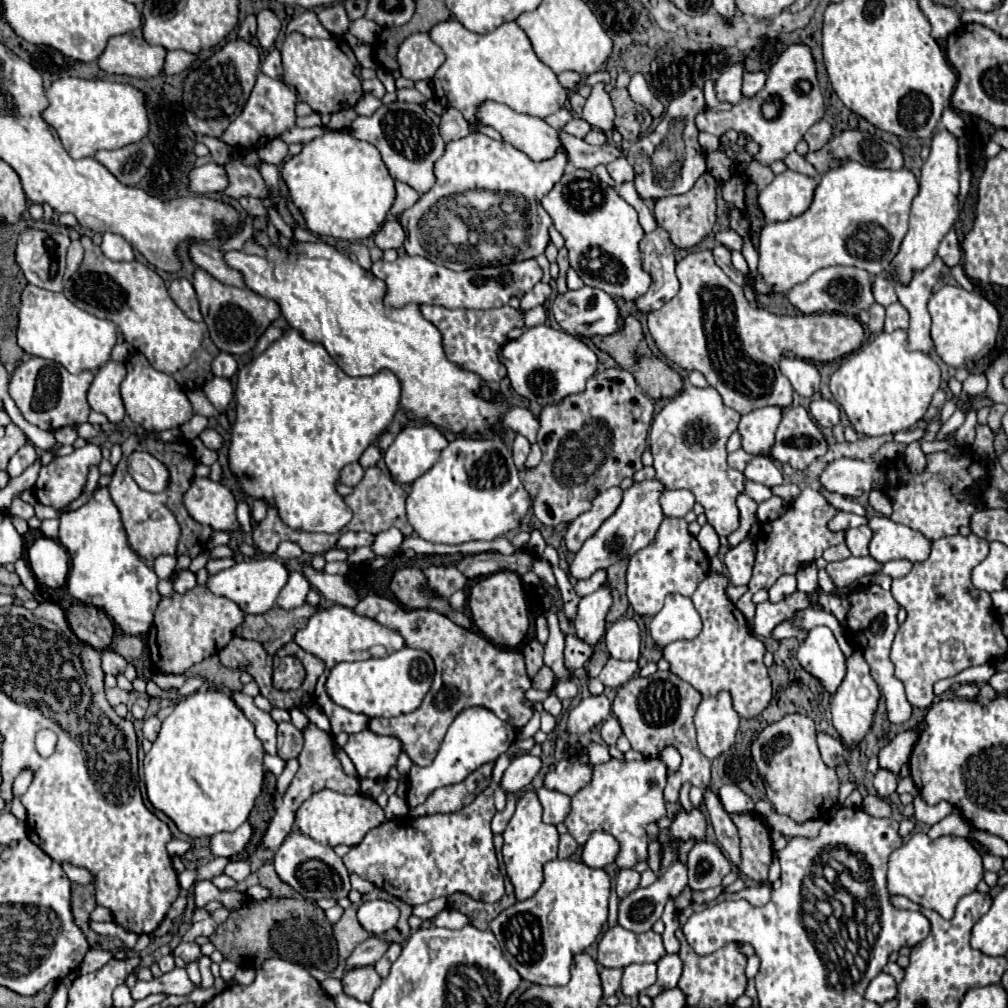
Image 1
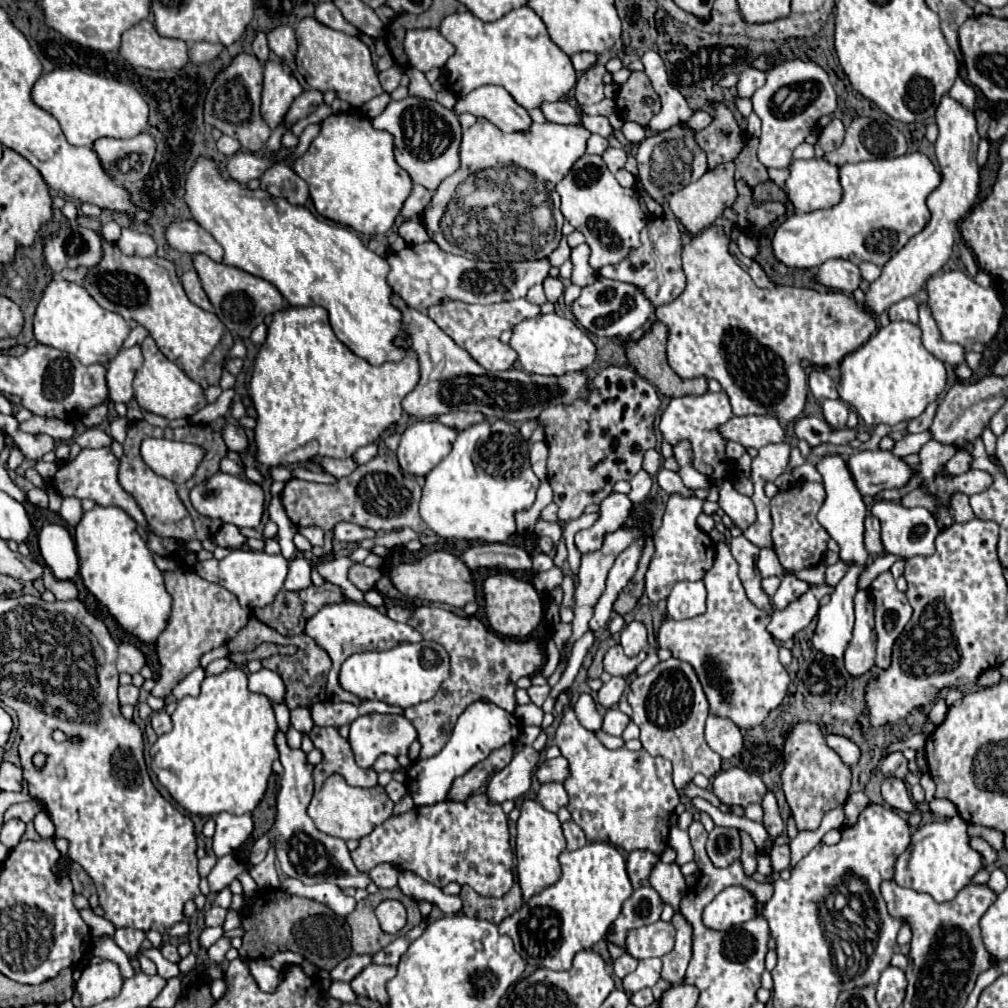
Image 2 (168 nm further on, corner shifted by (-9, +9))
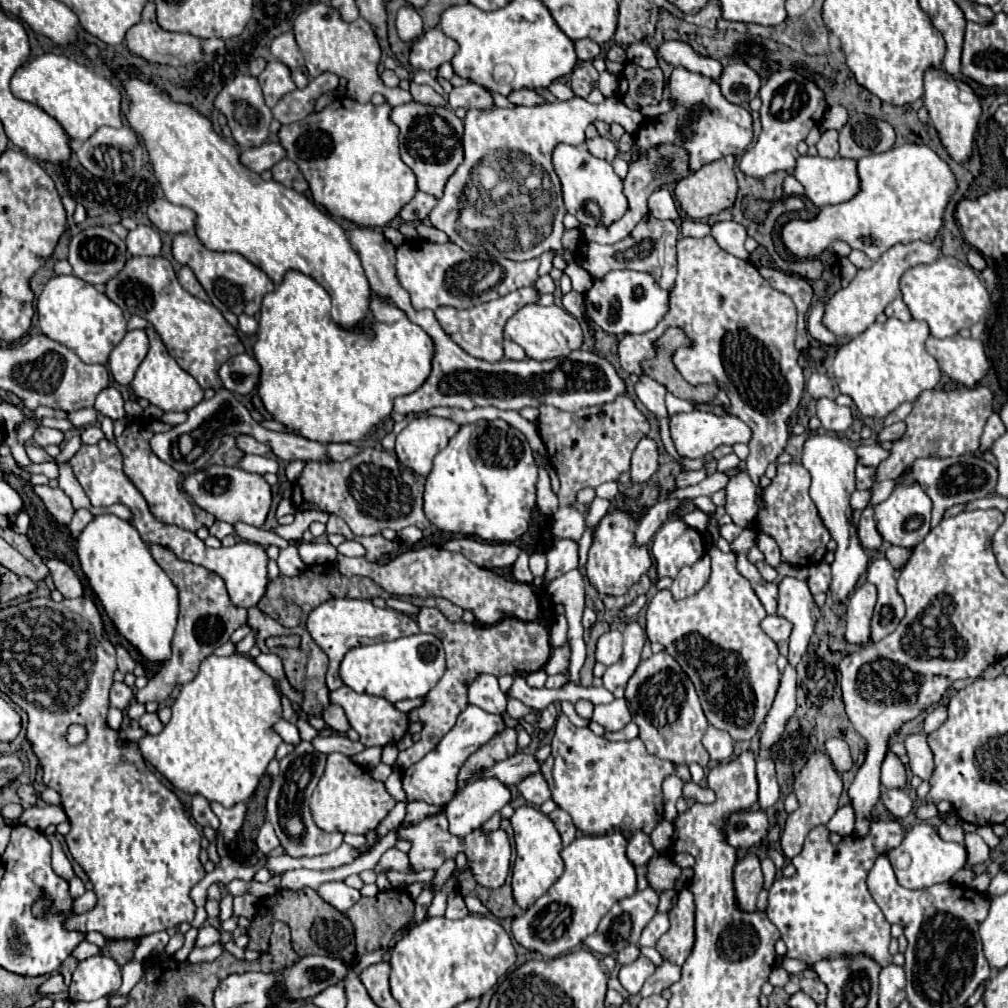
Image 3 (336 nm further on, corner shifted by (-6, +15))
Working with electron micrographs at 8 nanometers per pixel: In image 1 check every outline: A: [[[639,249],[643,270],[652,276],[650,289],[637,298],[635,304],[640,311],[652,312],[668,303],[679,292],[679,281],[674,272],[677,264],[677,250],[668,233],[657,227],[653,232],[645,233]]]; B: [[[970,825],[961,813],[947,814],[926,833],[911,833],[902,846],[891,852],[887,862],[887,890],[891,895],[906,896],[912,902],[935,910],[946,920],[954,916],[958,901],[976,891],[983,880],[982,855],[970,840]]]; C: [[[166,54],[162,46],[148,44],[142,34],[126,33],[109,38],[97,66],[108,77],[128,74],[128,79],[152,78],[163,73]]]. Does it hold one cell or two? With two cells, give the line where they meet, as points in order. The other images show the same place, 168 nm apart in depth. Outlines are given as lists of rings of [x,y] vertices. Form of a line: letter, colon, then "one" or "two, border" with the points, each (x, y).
A: one
B: two, border (926, 835), (931, 838), (941, 835), (958, 835), (969, 840)
C: one

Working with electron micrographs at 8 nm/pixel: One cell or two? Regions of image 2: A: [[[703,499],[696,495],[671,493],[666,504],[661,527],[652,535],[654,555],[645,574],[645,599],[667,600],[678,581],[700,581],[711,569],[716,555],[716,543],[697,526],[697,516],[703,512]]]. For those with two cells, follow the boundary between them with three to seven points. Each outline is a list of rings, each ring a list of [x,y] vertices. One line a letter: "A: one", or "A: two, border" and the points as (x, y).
A: one

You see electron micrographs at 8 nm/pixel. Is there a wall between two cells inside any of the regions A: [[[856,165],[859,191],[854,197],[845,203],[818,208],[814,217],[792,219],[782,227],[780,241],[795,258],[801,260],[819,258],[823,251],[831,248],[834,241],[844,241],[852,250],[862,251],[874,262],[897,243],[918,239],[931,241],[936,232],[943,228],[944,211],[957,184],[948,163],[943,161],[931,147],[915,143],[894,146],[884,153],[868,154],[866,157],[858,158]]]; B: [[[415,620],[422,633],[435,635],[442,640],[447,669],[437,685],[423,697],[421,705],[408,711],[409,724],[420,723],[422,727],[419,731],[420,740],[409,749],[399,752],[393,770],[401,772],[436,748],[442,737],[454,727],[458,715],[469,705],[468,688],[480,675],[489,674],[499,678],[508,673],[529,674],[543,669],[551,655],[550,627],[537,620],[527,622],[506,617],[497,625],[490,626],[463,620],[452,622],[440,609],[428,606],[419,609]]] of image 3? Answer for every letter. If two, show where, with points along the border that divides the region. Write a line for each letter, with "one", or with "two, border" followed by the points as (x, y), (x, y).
A: one
B: one

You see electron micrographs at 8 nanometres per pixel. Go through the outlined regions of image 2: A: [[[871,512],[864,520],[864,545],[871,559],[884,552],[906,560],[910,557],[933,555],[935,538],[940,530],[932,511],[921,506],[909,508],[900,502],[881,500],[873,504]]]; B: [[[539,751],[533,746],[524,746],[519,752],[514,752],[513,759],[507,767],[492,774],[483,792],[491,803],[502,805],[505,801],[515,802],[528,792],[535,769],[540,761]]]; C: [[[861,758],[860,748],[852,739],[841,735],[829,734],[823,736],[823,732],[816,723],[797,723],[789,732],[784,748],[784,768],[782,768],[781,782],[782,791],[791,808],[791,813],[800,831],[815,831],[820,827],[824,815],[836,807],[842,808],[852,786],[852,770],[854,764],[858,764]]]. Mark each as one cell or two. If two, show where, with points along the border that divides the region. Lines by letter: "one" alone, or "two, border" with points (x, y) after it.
A: two, border (871, 515), (879, 522), (880, 541), (885, 551)
B: one
C: two, border (826, 736), (826, 744), (850, 767)

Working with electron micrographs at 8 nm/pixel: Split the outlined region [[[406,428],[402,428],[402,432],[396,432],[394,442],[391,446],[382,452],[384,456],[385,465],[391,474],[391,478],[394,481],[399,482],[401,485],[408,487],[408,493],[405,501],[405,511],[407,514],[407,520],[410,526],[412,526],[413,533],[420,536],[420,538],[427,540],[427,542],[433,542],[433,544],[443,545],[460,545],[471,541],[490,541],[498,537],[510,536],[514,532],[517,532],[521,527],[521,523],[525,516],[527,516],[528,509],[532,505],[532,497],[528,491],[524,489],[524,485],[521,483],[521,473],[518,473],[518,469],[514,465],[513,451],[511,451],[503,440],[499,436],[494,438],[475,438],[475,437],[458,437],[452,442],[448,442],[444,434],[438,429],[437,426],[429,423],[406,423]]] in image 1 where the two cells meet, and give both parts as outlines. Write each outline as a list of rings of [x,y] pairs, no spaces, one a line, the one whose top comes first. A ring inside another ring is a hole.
[[[406,423],[406,428],[402,432],[396,432],[394,442],[382,452],[385,465],[394,481],[403,486],[411,486],[412,482],[424,472],[430,470],[440,457],[440,453],[448,446],[448,440],[437,426],[429,423]]]
[[[499,436],[458,437],[448,443],[436,464],[408,486],[407,520],[413,533],[433,544],[460,545],[490,541],[517,532],[532,505],[511,451]]]

